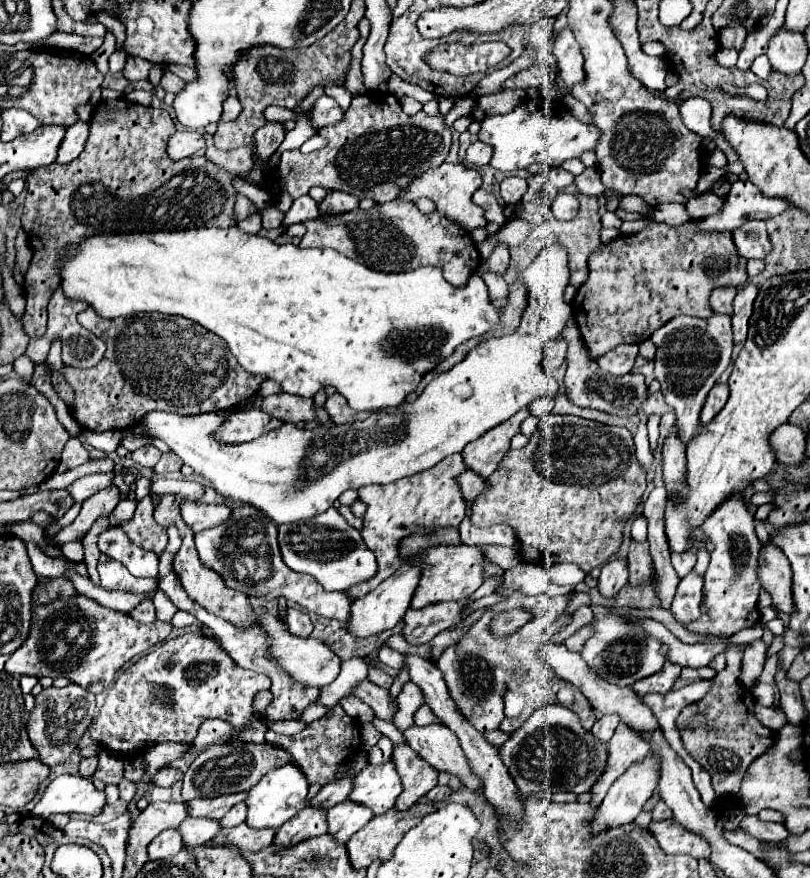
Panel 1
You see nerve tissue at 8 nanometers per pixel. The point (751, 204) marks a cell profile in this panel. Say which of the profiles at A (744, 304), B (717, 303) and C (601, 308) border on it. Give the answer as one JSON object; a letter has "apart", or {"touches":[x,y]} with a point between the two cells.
{"A":"apart","B":"apart","C":{"touches":[711,230]}}

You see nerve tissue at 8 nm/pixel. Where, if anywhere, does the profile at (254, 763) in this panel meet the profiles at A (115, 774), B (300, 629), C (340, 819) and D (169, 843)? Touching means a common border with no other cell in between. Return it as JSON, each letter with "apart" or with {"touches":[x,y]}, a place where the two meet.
{"A":"apart","B":"apart","C":"apart","D":"apart"}

